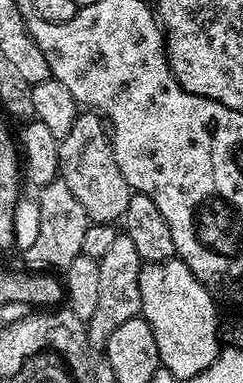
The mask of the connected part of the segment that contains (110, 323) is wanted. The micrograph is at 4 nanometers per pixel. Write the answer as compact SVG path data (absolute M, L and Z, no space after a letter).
M116 233L113 244L106 250L105 256L98 260L99 282L97 308L93 316L86 322L87 344L92 351L99 352L106 347L109 336L125 320L133 320L141 314L141 288L139 287L140 261L133 240L125 233Z

